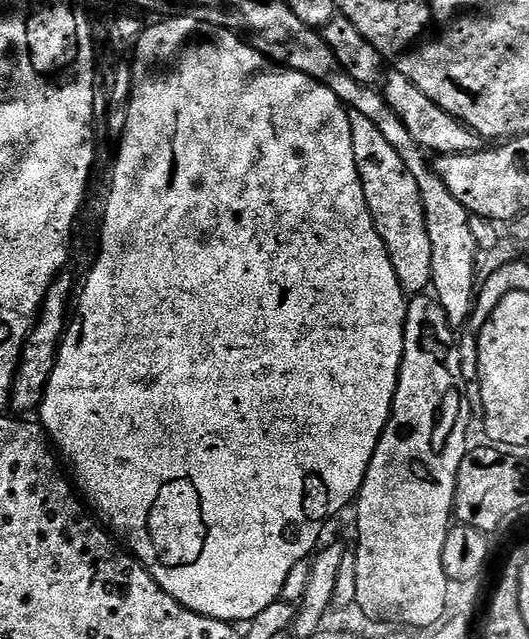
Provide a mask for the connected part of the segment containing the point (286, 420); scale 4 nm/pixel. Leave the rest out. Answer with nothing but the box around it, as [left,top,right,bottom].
[40,16,408,623]

